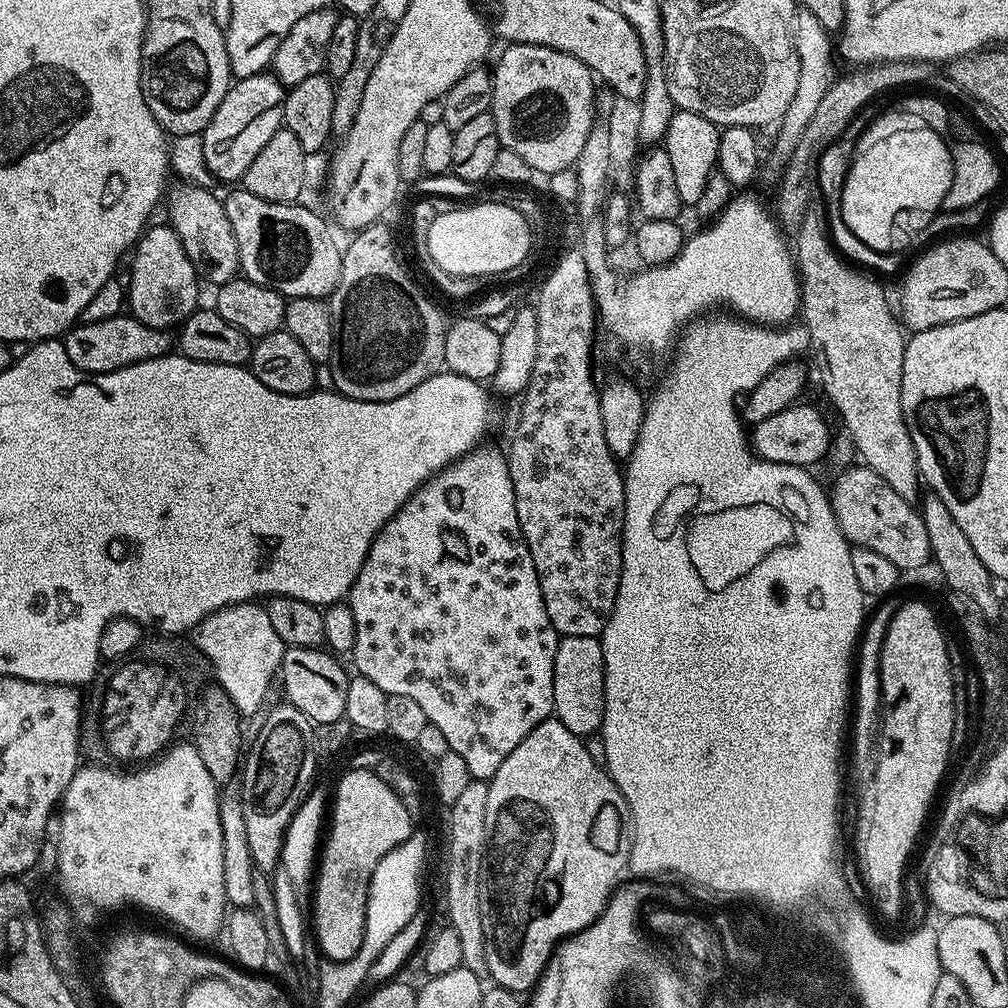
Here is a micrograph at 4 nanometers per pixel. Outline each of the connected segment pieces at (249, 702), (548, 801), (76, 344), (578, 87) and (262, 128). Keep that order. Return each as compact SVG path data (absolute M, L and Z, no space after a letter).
M259 603L231 604L210 614L194 629L194 643L207 658L215 683L234 702L241 717L252 716L260 707L265 707L264 699L272 688L280 671L280 663L286 651L282 638L278 638L270 623L267 607Z
M555 718L543 720L498 766L492 779L487 781L490 790L490 798L486 802L486 834L488 835L488 846L484 849L484 866L480 869L480 905L482 906L482 930L486 934L486 962L488 963L488 975L493 985L500 985L515 994L528 994L540 981L540 975L544 967L548 965L557 945L568 939L576 932L581 932L586 926L595 922L601 910L608 905L608 898L617 887L619 878L628 868L628 856L632 853L632 829L628 814L628 803L626 798L618 790L612 777L602 767L601 761L596 760L588 753L588 748L581 737L570 734L566 726Z
M121 314L114 318L106 318L102 322L90 322L89 324L77 323L68 329L63 337L64 349L78 366L78 370L86 370L94 374L122 370L126 366L134 366L138 362L146 362L150 358L169 355L172 340L167 331L154 326L146 326L138 322L130 314Z
M508 44L505 49L505 52L500 56L500 61L496 64L496 68L493 67L491 69L492 106L490 111L494 118L494 122L498 126L498 138L500 139L501 145L510 150L515 150L521 158L526 158L526 162L530 162L532 171L536 174L540 174L540 172L544 172L543 174L551 174L558 170L566 170L567 168L573 167L578 158L578 154L582 154L582 145L585 144L586 138L590 134L590 130L594 123L592 112L594 113L594 97L598 91L598 84L594 79L594 73L578 58L574 58L570 54L559 52L553 48L547 48L541 44Z
M267 71L256 76L236 80L232 89L222 98L222 106L214 110L214 118L202 133L202 154L205 166L217 181L243 181L246 170L254 158L258 158L262 146L274 138L274 134L284 123L285 85Z

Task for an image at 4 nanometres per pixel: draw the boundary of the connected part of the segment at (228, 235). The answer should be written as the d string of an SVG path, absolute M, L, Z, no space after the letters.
M188 182L177 183L178 186L176 189L169 191L166 196L166 205L169 208L169 220L168 224L176 231L178 238L182 238L182 248L186 250L186 258L190 258L190 262L194 262L194 270L196 271L197 276L200 277L201 281L207 282L208 280L212 283L212 286L219 286L230 282L231 280L237 279L238 273L240 272L240 259L238 258L238 242L234 238L234 230L230 226L230 218L226 218L226 210L224 209L224 201L218 195L215 196L215 191L209 190L207 188L202 188L196 184L191 184Z

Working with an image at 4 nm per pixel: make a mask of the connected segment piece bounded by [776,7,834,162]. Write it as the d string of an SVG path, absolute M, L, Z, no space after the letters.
M797 7L792 19L792 37L794 38L794 50L798 54L798 90L794 90L794 102L790 102L790 110L786 110L784 117L778 122L780 133L776 136L776 156L780 162L791 158L792 151L798 146L798 140L802 138L802 132L809 125L814 117L815 108L822 101L827 88L833 84L834 73L832 74L832 56L834 60L834 44L830 41L829 33L810 14L810 10Z

